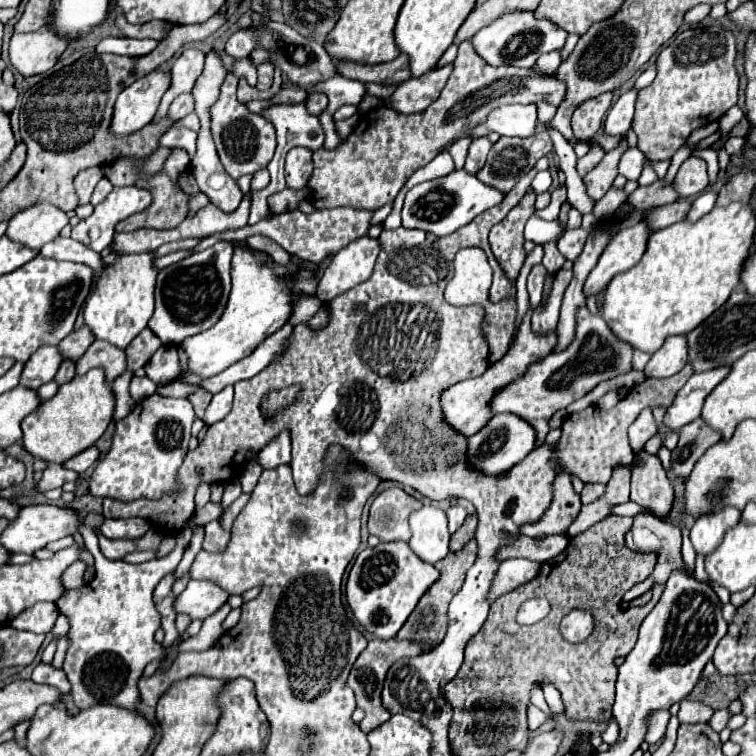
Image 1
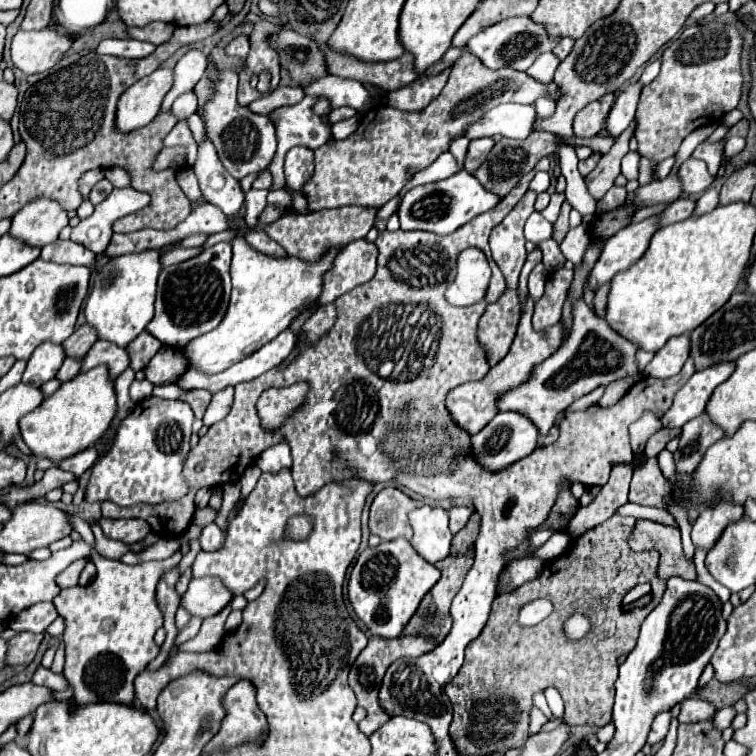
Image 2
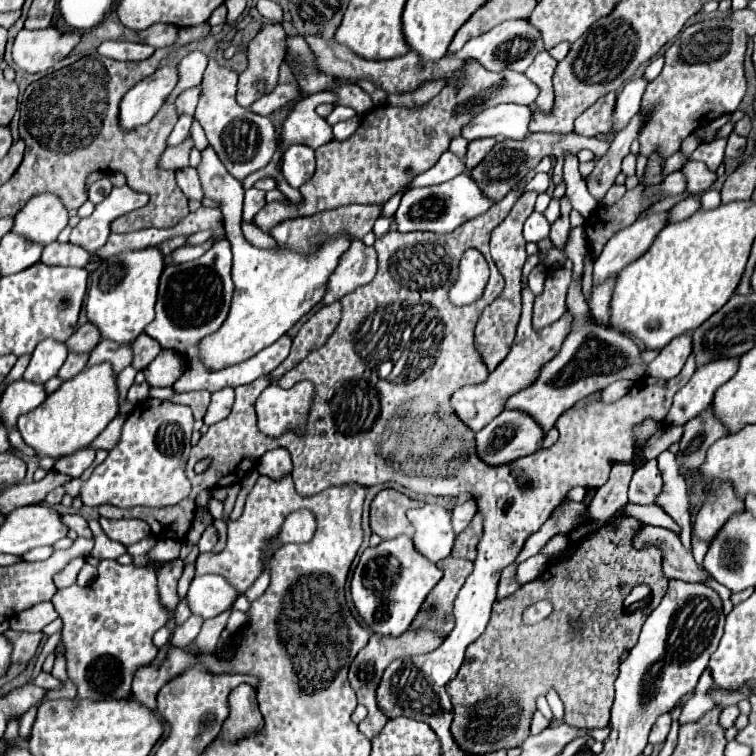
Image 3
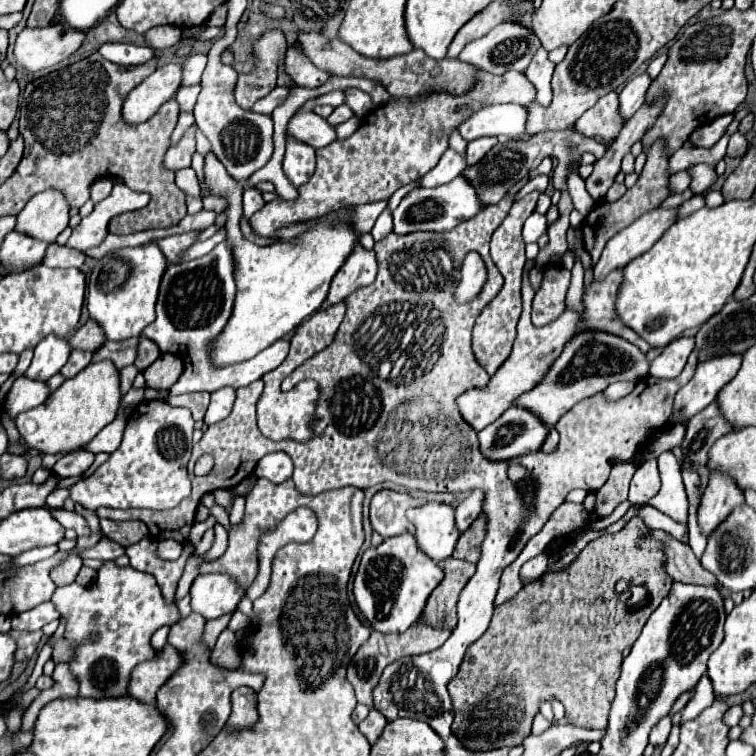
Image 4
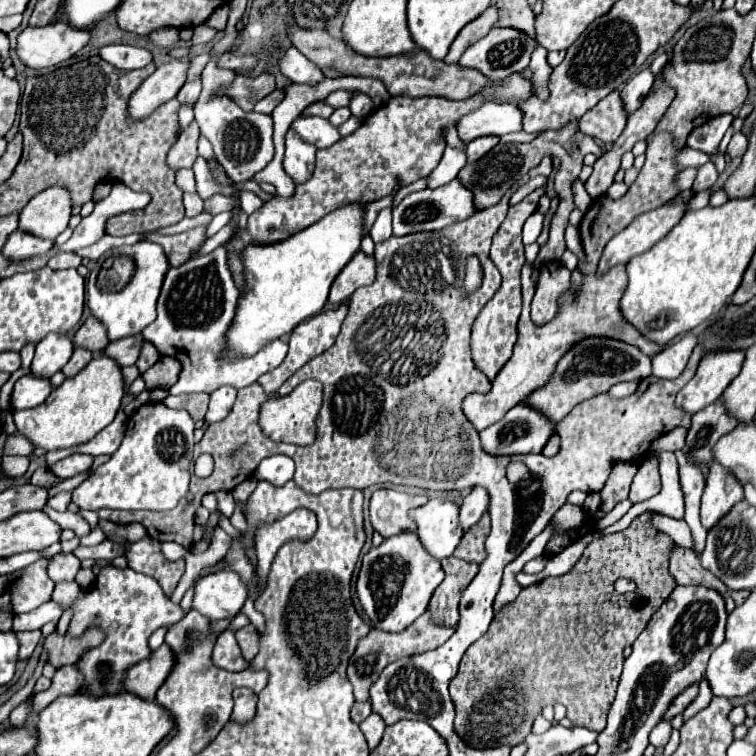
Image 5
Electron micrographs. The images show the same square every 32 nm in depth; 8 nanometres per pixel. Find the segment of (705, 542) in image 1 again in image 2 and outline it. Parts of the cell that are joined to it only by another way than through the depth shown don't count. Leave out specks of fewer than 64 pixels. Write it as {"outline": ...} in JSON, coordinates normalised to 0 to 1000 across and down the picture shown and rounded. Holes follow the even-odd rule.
{"outline":[[[952,664],[921,685],[915,696],[915,717],[921,725],[931,725],[934,730],[947,722],[947,714],[952,714],[952,706],[960,701],[960,696],[971,693],[981,685],[981,669]]]}

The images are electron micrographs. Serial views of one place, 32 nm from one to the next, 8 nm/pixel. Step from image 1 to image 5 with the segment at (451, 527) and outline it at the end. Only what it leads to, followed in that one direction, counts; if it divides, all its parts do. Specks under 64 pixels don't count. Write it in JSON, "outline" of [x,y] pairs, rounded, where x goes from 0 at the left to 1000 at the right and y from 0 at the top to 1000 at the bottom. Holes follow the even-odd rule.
{"outline":[[[627,646],[608,667],[608,698],[619,701],[622,696],[627,696],[635,683],[643,677],[643,667],[646,667],[646,653],[640,651],[640,646]]]}

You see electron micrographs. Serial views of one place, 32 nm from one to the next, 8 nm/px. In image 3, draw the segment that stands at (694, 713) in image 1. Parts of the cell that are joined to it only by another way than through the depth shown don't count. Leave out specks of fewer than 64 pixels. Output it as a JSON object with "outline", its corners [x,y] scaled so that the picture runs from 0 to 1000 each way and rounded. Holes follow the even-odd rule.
{"outline":[[[934,886],[921,907],[921,915],[902,931],[902,944],[897,950],[899,958],[907,958],[907,955],[921,955],[926,952],[934,942],[939,942],[944,937],[944,929],[937,923],[934,913],[939,910],[939,902],[942,902],[942,894],[939,894],[939,886]]]}

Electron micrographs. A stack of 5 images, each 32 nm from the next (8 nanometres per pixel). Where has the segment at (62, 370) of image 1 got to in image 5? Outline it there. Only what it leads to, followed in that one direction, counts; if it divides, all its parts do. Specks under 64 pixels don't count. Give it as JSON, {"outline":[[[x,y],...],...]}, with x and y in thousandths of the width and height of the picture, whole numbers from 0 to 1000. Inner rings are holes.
{"outline":[[[101,460],[98,468],[95,468],[95,474],[90,476],[90,481],[82,487],[85,497],[87,497],[87,500],[101,497],[101,495],[103,495],[103,492],[106,492],[122,474],[124,474],[122,466],[116,466],[116,463],[111,463],[111,460]]]}

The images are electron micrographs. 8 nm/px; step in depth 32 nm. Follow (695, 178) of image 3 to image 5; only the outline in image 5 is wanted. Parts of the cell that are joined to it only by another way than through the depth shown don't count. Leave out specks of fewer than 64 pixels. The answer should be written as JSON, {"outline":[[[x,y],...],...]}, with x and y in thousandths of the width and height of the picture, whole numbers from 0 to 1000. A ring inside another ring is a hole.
{"outline":[[[937,214],[931,220],[923,220],[923,228],[921,228],[921,238],[915,243],[915,251],[918,254],[929,254],[929,251],[939,249],[947,241],[947,235],[950,235],[950,228],[947,228],[947,222],[944,222],[942,214]]]}

